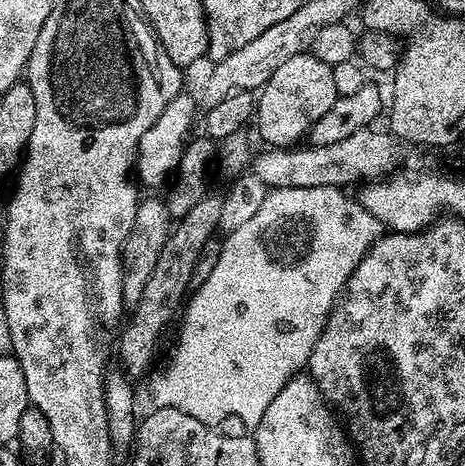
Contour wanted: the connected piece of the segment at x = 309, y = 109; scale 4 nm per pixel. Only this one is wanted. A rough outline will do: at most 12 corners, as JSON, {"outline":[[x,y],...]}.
{"outline":[[310,53],[261,87],[254,127],[290,147],[330,110],[334,73]]}

